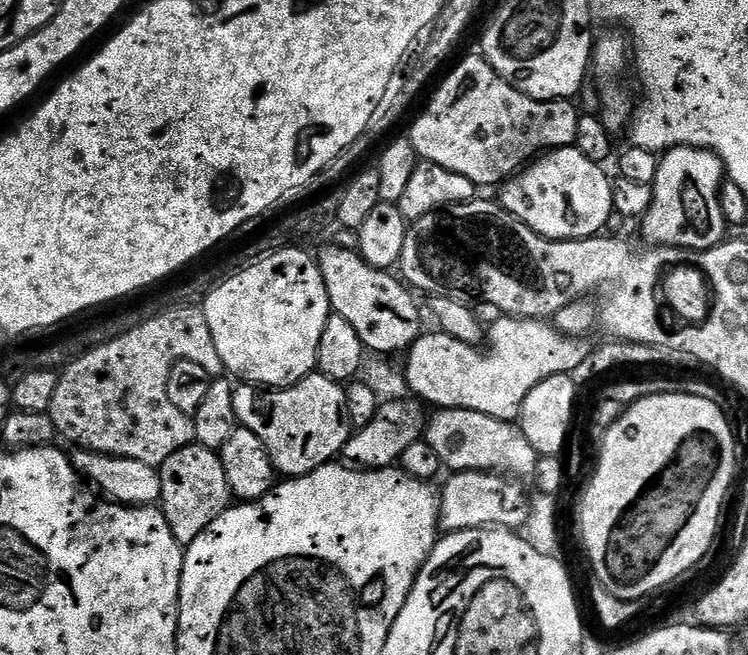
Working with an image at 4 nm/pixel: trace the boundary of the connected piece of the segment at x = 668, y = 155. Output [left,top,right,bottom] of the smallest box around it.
[638,147,730,250]

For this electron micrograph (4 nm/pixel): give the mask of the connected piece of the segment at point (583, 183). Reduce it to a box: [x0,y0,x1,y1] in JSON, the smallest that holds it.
[498,146,614,240]

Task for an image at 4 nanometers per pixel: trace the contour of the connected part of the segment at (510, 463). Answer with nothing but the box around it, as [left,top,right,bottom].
[426,408,538,478]

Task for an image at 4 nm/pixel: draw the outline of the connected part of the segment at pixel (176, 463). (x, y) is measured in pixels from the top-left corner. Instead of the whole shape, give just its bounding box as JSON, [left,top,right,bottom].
[158,442,234,546]

